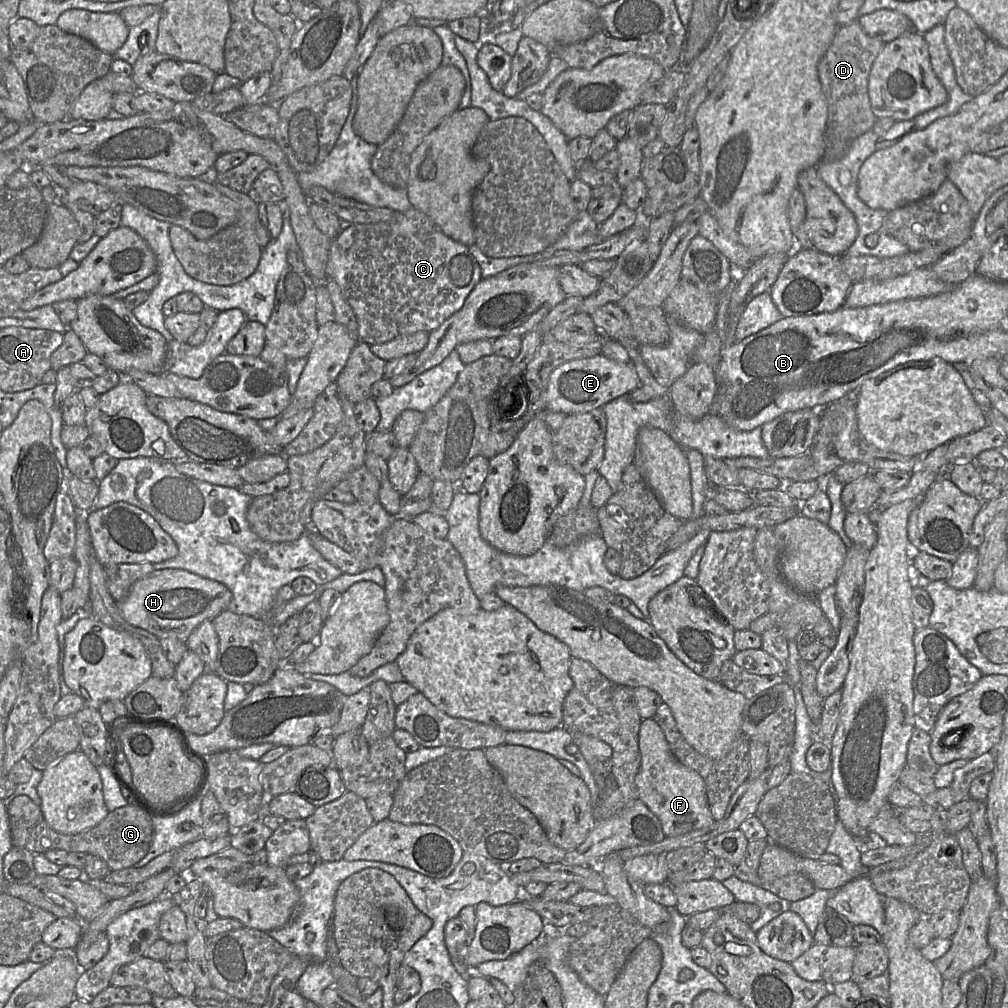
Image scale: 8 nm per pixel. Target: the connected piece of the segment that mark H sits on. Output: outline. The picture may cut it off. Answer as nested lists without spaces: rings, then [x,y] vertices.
[[[184,569],[153,571],[137,580],[128,596],[117,606],[123,618],[160,638],[175,638],[186,643],[190,634],[205,620],[212,620],[227,607],[231,591],[222,583]]]

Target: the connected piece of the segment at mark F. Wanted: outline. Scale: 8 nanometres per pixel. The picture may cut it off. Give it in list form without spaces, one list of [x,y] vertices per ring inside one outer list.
[[[652,718],[642,719],[638,744],[641,763],[635,776],[636,797],[641,799],[659,818],[665,836],[679,836],[712,825],[715,820],[709,809],[703,778],[696,771],[684,766],[674,757],[664,732]]]

